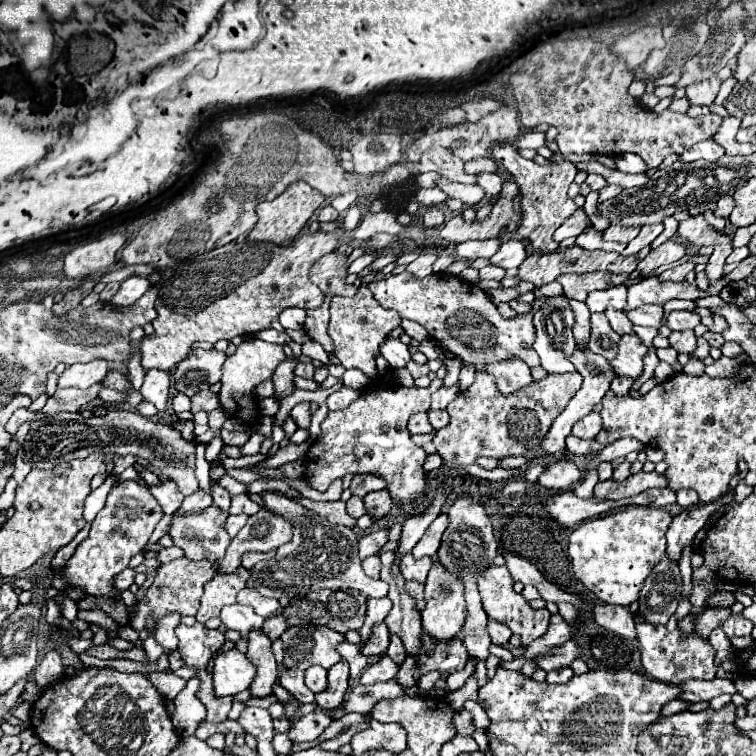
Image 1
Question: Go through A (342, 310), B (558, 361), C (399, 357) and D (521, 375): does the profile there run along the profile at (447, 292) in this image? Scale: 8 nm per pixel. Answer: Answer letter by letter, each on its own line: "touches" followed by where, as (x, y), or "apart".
A: touches (380, 304)
B: touches (535, 332)
C: apart
D: touches (511, 358)

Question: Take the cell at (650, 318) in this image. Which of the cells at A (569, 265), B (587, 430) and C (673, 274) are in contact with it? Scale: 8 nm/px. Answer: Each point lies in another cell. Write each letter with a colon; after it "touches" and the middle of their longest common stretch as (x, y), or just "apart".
A: apart
B: apart
C: apart

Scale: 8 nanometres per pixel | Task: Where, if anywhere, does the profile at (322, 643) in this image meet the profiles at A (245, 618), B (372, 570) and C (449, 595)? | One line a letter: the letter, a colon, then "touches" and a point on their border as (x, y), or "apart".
A: apart
B: apart
C: apart

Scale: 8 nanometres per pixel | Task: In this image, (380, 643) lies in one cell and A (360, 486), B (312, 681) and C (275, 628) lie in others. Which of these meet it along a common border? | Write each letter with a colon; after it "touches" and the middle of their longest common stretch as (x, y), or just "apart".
A: apart
B: apart
C: apart

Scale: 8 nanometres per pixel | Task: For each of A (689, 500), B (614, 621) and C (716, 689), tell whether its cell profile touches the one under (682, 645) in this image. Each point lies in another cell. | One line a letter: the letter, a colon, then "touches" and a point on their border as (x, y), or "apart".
A: apart
B: touches (634, 626)
C: touches (697, 678)

